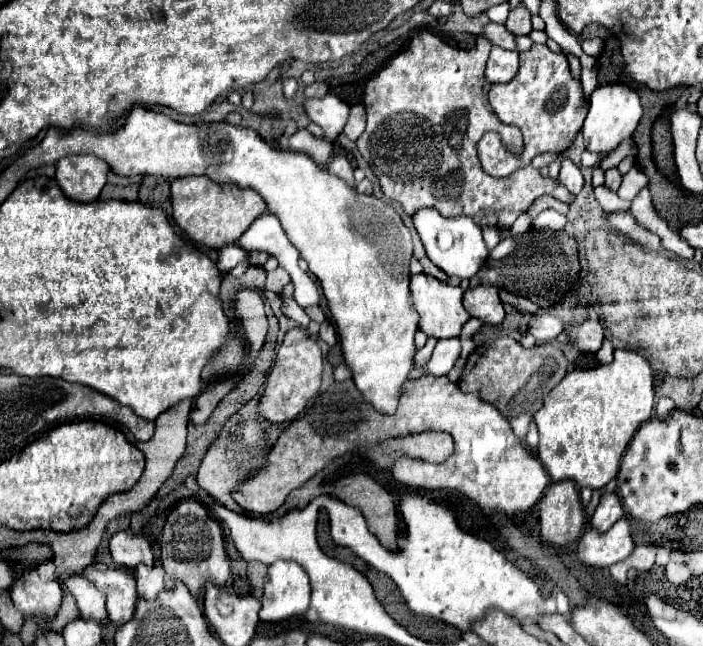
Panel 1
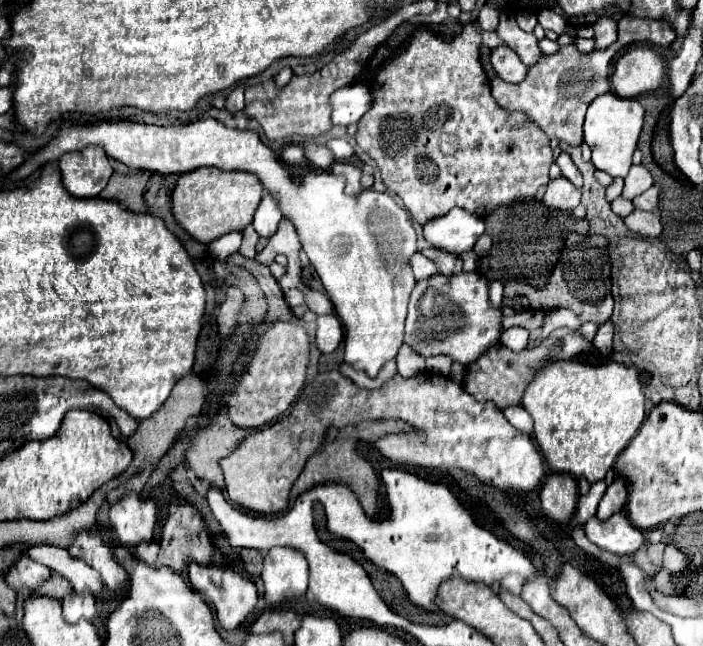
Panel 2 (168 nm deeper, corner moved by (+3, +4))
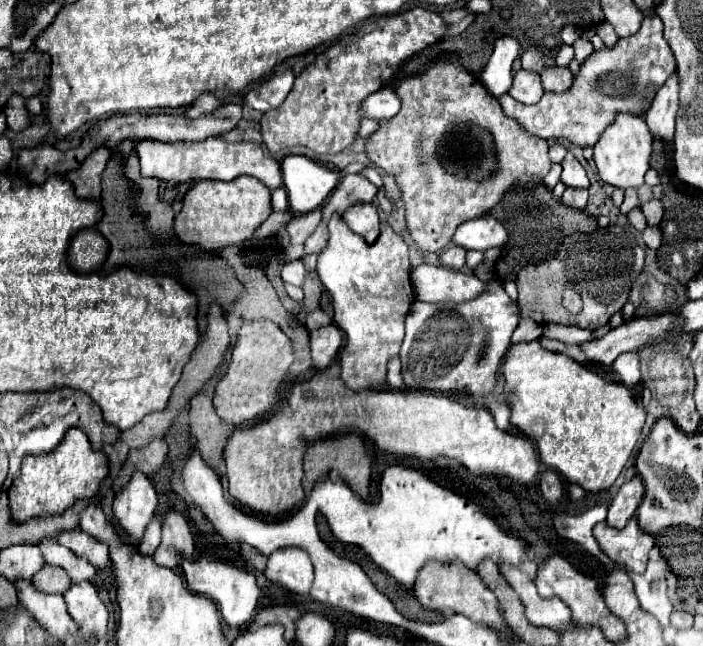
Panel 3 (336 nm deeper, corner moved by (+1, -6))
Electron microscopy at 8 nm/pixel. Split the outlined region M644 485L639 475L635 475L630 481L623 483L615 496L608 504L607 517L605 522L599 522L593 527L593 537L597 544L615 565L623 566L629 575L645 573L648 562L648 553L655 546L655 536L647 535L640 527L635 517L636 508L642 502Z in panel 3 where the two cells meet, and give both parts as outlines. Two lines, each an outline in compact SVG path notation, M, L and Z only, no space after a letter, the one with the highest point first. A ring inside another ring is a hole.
M635 475L630 481L623 483L615 496L608 504L605 522L615 529L624 528L627 521L635 516L636 508L642 502L644 485L639 475Z
M635 516L621 529L599 522L593 527L593 537L605 555L615 565L623 566L629 575L645 573L648 553L655 546L655 536L641 531Z

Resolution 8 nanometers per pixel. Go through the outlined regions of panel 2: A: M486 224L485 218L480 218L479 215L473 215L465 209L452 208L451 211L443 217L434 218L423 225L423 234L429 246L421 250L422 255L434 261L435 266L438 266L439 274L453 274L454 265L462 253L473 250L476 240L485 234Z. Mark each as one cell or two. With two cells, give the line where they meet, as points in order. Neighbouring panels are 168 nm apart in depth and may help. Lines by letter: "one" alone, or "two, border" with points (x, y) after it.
A: two, border (429, 244), (431, 243), (436, 247), (451, 251), (458, 256)

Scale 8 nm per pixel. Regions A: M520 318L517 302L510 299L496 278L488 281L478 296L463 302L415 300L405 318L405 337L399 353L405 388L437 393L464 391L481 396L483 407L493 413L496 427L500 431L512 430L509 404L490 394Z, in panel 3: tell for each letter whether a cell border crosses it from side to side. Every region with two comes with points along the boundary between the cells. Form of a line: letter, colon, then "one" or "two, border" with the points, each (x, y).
A: one

